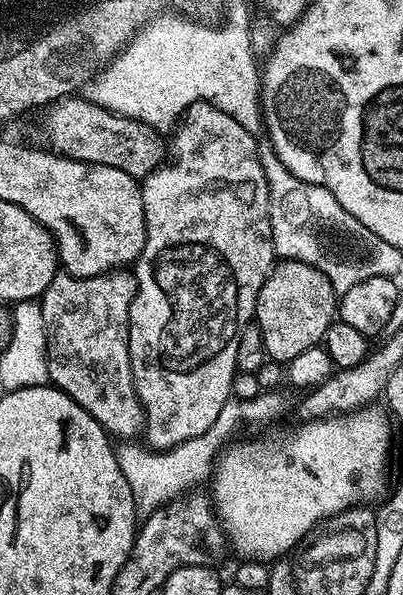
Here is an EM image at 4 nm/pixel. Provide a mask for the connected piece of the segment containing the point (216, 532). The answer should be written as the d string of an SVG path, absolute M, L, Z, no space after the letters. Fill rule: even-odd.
M200 491L174 500L169 505L161 505L153 513L143 518L148 529L156 525L160 529L160 577L169 577L180 565L207 565L226 549L224 530L214 512L214 506Z

